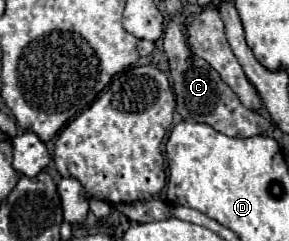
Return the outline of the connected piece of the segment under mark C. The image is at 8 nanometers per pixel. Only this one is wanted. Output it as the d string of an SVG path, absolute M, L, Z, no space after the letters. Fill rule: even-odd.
M169 22L167 28L165 28L163 48L165 48L167 58L169 58L169 74L173 78L173 92L175 92L177 112L181 114L183 120L209 124L211 128L215 128L217 132L223 132L225 136L249 138L249 136L265 134L265 130L271 126L271 122L267 122L259 112L255 112L251 108L245 108L241 104L239 96L221 80L221 76L205 60L197 58L187 48L185 36L175 22ZM253 124L255 124L255 128L253 128Z

